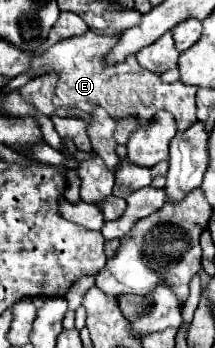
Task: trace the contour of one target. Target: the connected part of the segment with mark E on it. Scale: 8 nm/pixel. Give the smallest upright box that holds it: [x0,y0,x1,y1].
[29,34,197,146]

